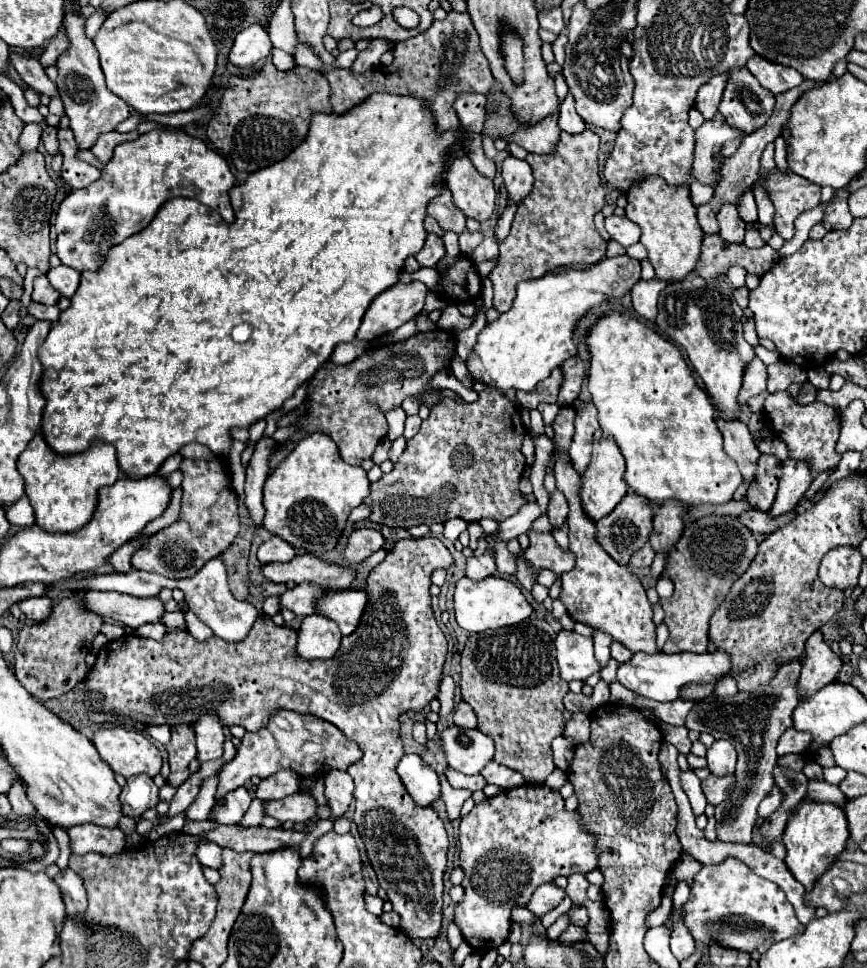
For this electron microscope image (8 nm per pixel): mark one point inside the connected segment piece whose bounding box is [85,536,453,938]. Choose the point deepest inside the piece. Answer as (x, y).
(393, 662)

